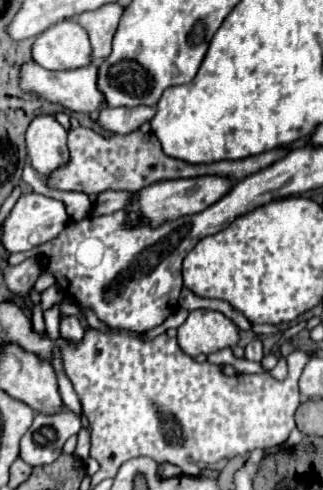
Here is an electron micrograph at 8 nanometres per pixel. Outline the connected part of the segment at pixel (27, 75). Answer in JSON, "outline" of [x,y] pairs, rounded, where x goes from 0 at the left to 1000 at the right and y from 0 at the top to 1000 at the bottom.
{"outline":[[[96,127],[65,139],[65,180],[77,188],[108,188],[158,208],[176,208],[207,224],[276,233],[325,212],[325,192],[300,176],[300,151],[307,151],[307,139],[294,131],[276,131],[269,139],[220,143],[220,147],[164,147],[164,143],[139,143],[121,131]]]}

